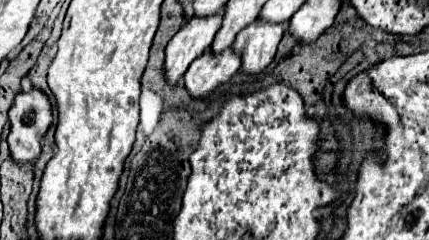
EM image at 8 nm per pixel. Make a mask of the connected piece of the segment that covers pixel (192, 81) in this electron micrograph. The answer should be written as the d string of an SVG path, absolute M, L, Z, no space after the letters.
M208 47L202 57L194 59L188 71L184 73L184 85L194 97L212 93L212 89L226 83L240 69L240 57L232 47L222 53L212 53Z

